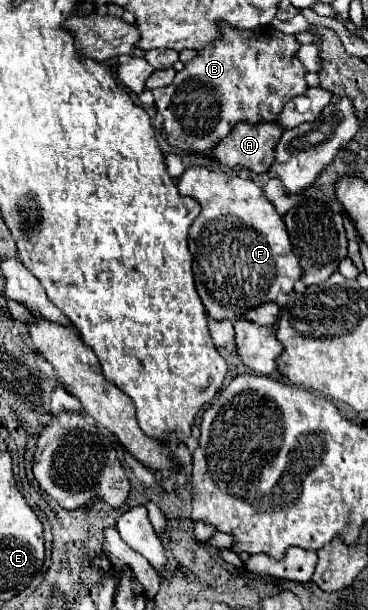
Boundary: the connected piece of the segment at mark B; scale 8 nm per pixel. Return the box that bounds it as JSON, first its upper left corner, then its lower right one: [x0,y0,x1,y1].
[155,23,307,155]

